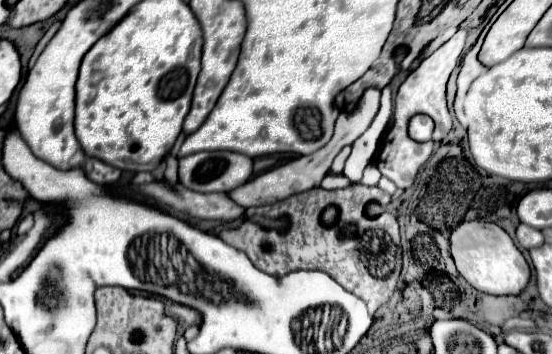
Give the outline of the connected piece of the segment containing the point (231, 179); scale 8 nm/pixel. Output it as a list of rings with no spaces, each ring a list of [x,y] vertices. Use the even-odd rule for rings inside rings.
[[[202,151],[178,161],[180,185],[200,193],[232,191],[254,173],[254,161],[232,151]]]

